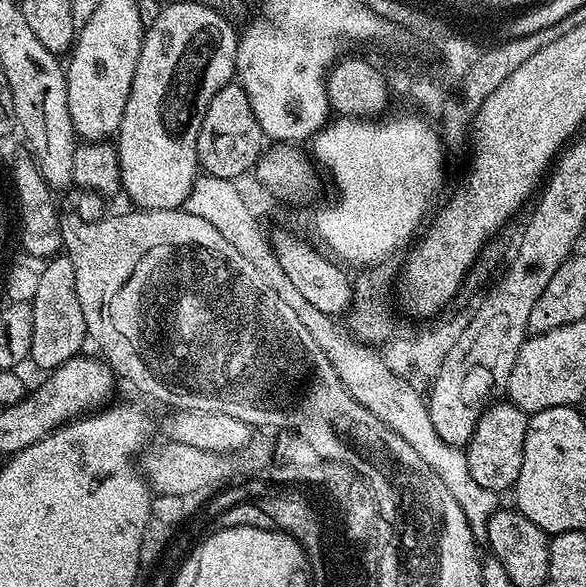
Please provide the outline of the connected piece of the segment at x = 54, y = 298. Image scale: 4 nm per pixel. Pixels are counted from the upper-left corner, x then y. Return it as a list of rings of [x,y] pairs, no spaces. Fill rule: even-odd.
[[[60,253],[47,260],[39,268],[39,272],[38,289],[31,302],[34,313],[34,338],[30,341],[28,357],[31,366],[36,366],[38,370],[44,371],[43,373],[51,373],[85,350],[88,330],[82,317],[82,305],[78,305],[74,265],[67,254]]]

